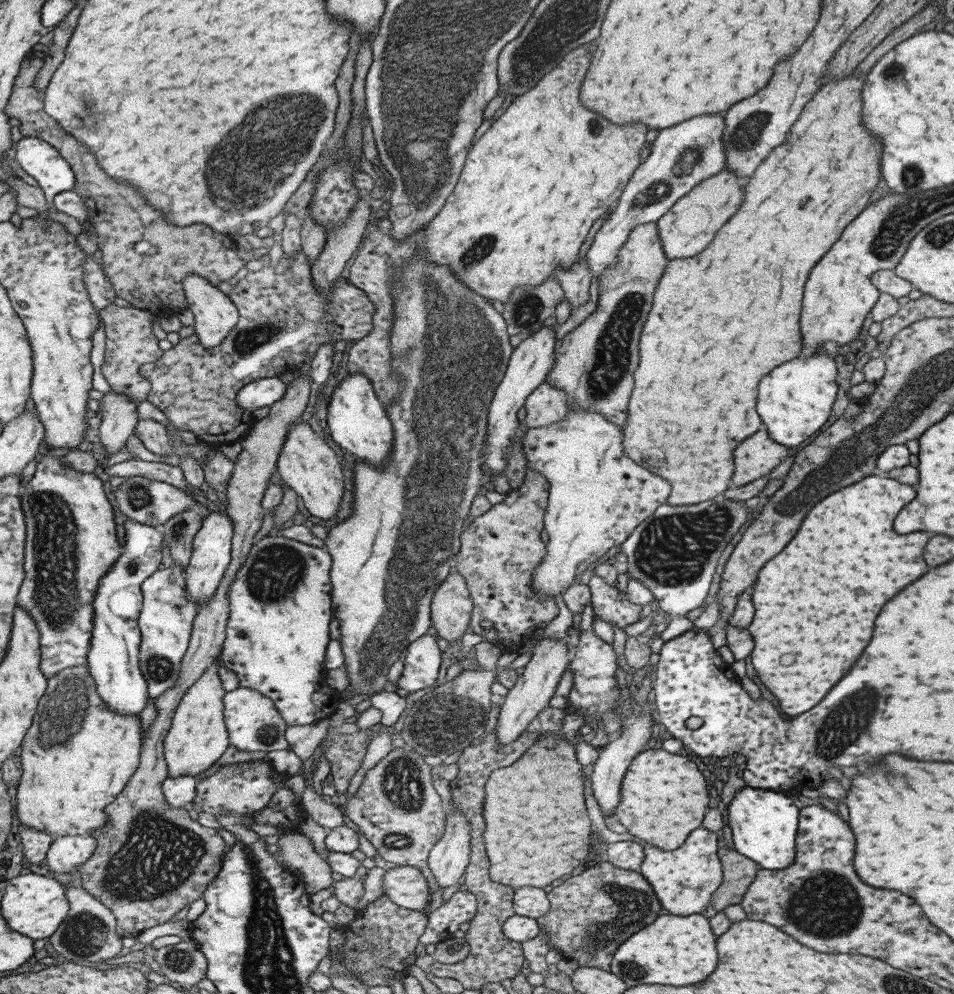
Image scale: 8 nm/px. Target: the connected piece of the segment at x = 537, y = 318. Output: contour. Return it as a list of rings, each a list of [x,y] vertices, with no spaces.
[[[550,276],[540,286],[514,288],[512,296],[504,304],[502,316],[508,335],[536,334],[555,321],[556,307],[565,300],[565,294],[555,276]]]

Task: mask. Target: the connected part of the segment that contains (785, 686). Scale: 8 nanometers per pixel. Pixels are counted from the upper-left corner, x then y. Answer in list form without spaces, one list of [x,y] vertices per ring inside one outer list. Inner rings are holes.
[[[877,475],[865,476],[862,480],[855,482],[854,484],[845,486],[842,490],[830,494],[828,498],[824,498],[822,502],[818,502],[804,518],[798,534],[788,542],[788,546],[784,548],[784,552],[780,552],[778,556],[774,556],[758,574],[758,580],[754,584],[754,592],[752,592],[752,602],[754,602],[754,608],[756,608],[756,614],[754,614],[754,622],[750,624],[750,636],[754,638],[754,652],[750,654],[750,662],[758,674],[758,678],[762,680],[762,684],[774,694],[774,698],[778,700],[778,706],[780,710],[788,714],[788,716],[798,716],[806,710],[810,710],[812,706],[818,704],[818,700],[822,700],[830,688],[834,684],[840,682],[840,678],[846,674],[848,668],[854,666],[854,662],[862,656],[864,648],[868,646],[870,638],[872,638],[872,630],[874,630],[874,620],[878,616],[878,612],[882,610],[882,606],[892,600],[900,590],[904,590],[908,584],[912,584],[912,578],[918,580],[922,574],[928,572],[928,566],[922,558],[922,552],[924,552],[924,546],[926,542],[934,536],[930,532],[912,532],[912,534],[906,534],[906,536],[900,536],[894,532],[892,528],[892,522],[896,518],[896,514],[916,496],[914,488],[912,486],[906,486],[906,484],[898,484],[896,480],[892,478],[882,478]]]

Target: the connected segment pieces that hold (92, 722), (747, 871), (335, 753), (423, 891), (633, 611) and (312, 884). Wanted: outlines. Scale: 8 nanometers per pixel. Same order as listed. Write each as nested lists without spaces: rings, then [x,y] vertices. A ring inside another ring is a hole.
[[[87,664],[63,668],[59,673],[47,679],[47,687],[42,698],[39,700],[39,705],[31,727],[22,739],[20,764],[22,765],[24,773],[22,774],[22,779],[17,789],[17,818],[19,818],[20,823],[52,836],[90,835],[94,829],[100,829],[102,825],[108,822],[108,815],[104,813],[105,806],[110,804],[118,796],[119,792],[122,792],[122,789],[124,789],[124,786],[130,781],[132,774],[134,774],[139,766],[141,756],[140,722],[142,722],[142,720],[138,715],[118,714],[116,711],[108,708],[108,705],[97,693],[95,680],[92,678]]]
[[[730,847],[719,848],[718,852],[723,868],[722,884],[711,896],[711,906],[722,910],[732,904],[740,904],[748,887],[754,882],[758,870],[758,863],[740,854]]]
[[[332,722],[319,746],[332,767],[332,784],[337,794],[348,790],[351,779],[364,761],[371,728],[359,728],[356,723]]]
[[[418,867],[389,868],[383,879],[384,895],[402,908],[422,911],[430,901],[428,882]]]
[[[592,573],[587,584],[591,592],[591,605],[594,615],[608,624],[616,624],[621,629],[638,622],[642,606],[627,599],[624,593],[618,593],[616,587],[610,587],[604,579]]]
[[[283,834],[280,836],[280,852],[273,854],[281,865],[290,865],[302,875],[306,892],[314,895],[333,885],[330,865],[312,847],[310,838],[303,834]]]

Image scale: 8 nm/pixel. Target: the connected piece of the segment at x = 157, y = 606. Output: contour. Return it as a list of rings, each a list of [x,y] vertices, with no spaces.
[[[174,564],[159,568],[141,584],[143,605],[137,620],[141,632],[139,665],[148,683],[148,694],[153,699],[175,685],[182,657],[189,647],[193,620],[198,610],[187,597],[185,586],[184,570]]]

